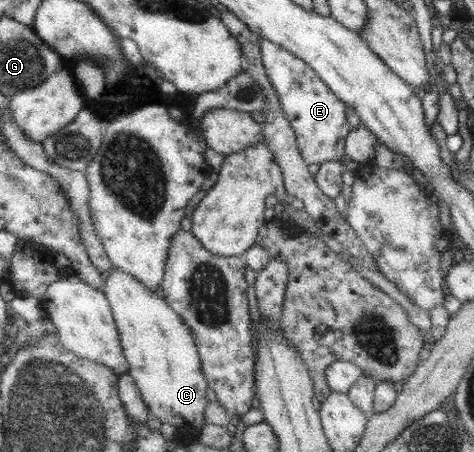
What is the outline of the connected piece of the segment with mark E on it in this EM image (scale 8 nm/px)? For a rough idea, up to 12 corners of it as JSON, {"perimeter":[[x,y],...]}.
{"perimeter":[[261,42],[308,165],[341,162],[347,106],[302,58]]}

